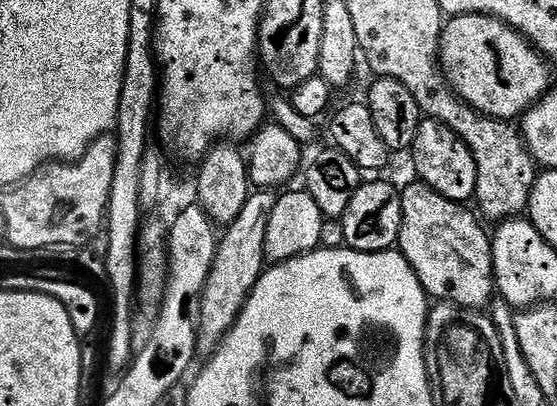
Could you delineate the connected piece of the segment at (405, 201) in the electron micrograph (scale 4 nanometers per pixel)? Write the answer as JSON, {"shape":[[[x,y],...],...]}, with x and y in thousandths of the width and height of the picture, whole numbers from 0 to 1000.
{"shape":[[[754,448],[718,466],[718,478],[724,547],[716,618],[745,665],[765,722],[779,741],[808,739],[835,764],[869,761],[869,749],[889,729],[889,692],[885,596],[880,574],[864,564],[865,544],[849,534],[835,502],[795,488]]]}

